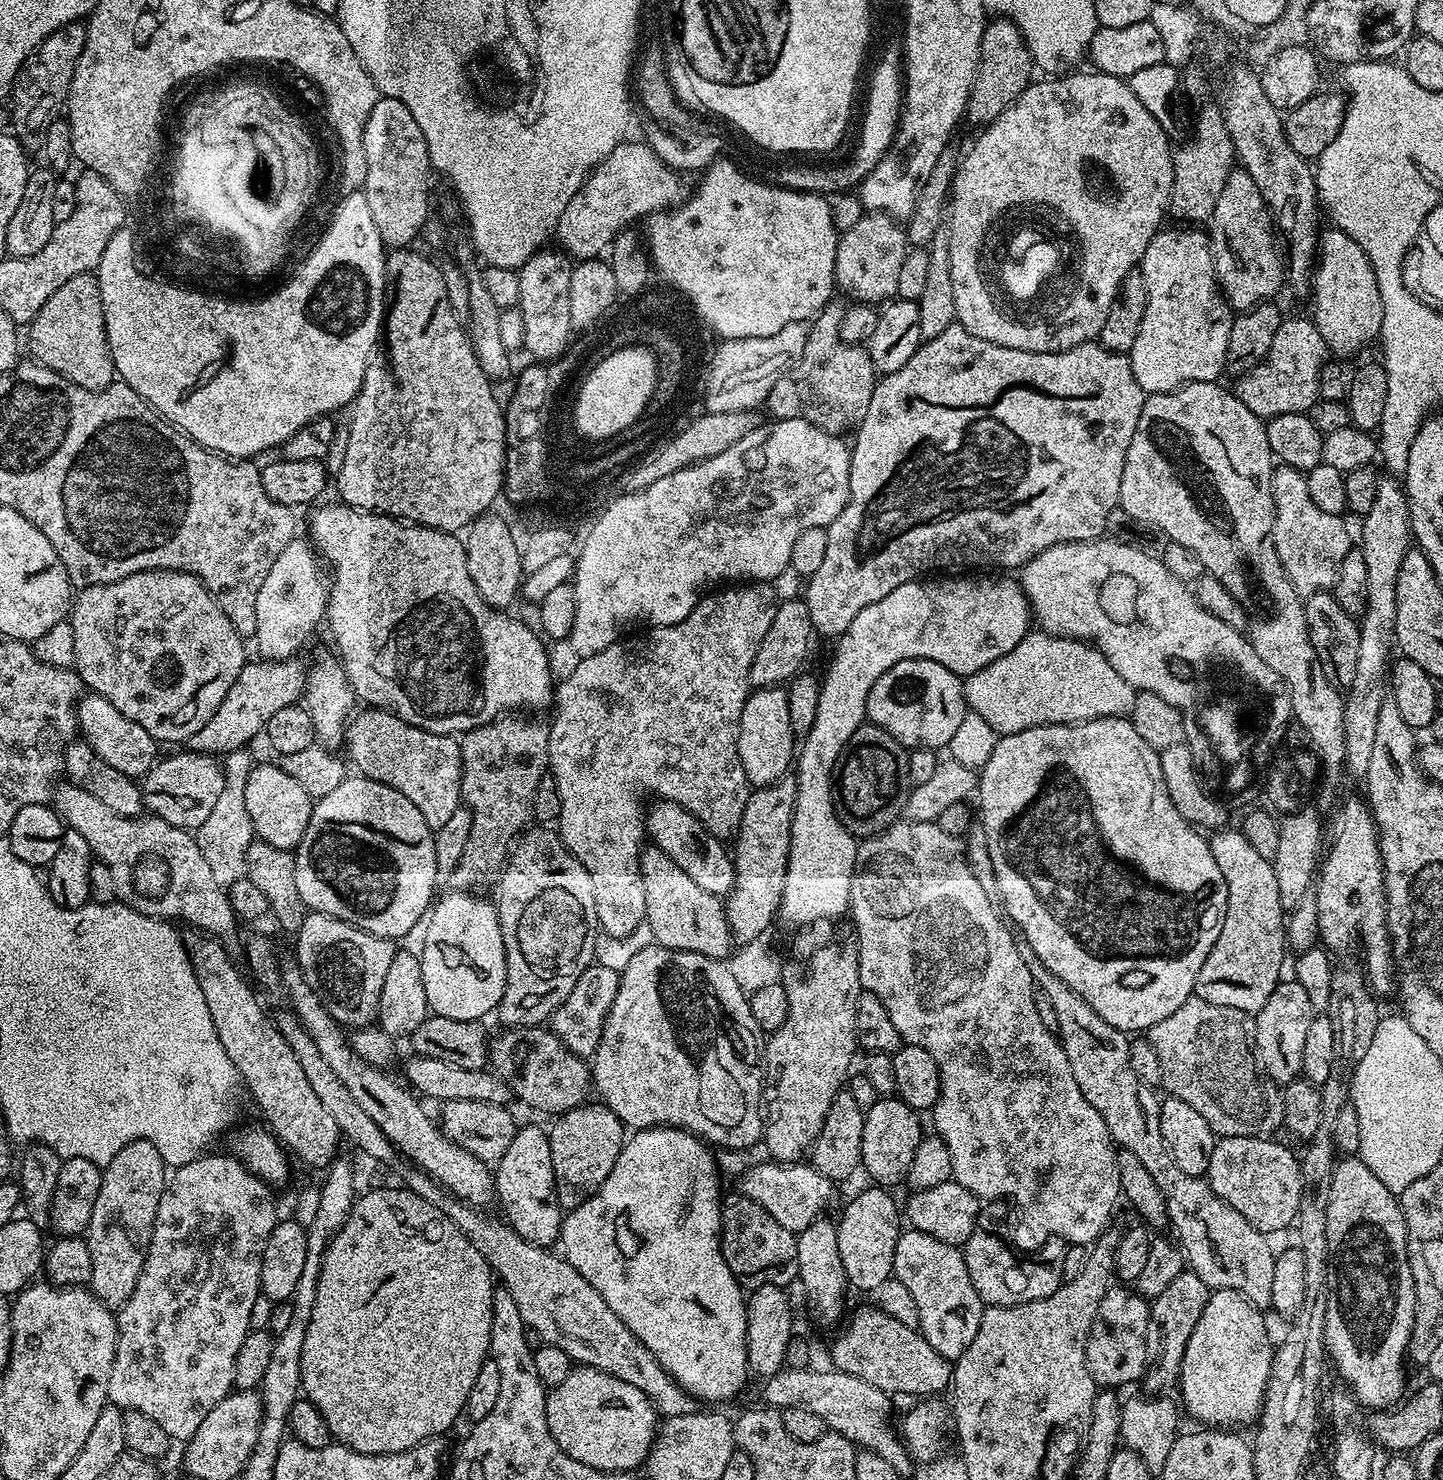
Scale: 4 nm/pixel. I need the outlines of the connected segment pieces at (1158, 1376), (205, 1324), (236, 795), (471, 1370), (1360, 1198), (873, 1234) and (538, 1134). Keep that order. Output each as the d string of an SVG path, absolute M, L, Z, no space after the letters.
M1185 1270L1162 1290L1151 1301L1150 1316L1153 1321L1160 1323L1160 1357L1155 1357L1154 1363L1145 1371L1142 1377L1143 1391L1148 1394L1160 1394L1165 1391L1167 1384L1175 1385L1180 1379L1180 1367L1184 1361L1184 1351L1190 1342L1190 1334L1194 1334L1194 1326L1198 1326L1198 1318L1202 1318L1202 1310L1206 1306L1210 1289L1198 1274Z
M201 1154L196 1159L186 1162L181 1168L175 1169L167 1177L164 1185L164 1193L158 1202L158 1214L154 1218L154 1230L150 1238L150 1246L146 1254L146 1262L142 1266L142 1274L138 1274L138 1282L134 1286L134 1294L130 1294L130 1298L125 1304L119 1305L118 1315L116 1316L116 1353L114 1354L114 1362L110 1370L110 1382L108 1383L107 1403L116 1404L119 1408L125 1410L139 1410L142 1414L154 1418L154 1422L158 1422L158 1426L162 1426L162 1430L166 1430L166 1434L173 1440L181 1440L187 1442L192 1439L193 1434L198 1430L198 1426L202 1426L202 1418L206 1418L206 1414L210 1414L210 1410L214 1410L214 1406L218 1406L218 1402L222 1402L222 1398L226 1398L233 1391L234 1385L234 1362L238 1358L238 1349L241 1348L242 1342L246 1342L249 1331L251 1329L251 1312L255 1308L255 1300L262 1296L260 1291L260 1279L262 1278L262 1250L266 1250L266 1238L270 1238L270 1230L274 1230L274 1226L278 1223L278 1215L276 1216L276 1204L272 1201L273 1189L264 1181L255 1176L246 1165L240 1163L235 1155L228 1156L208 1156L212 1154Z
M245 749L229 752L223 759L224 788L221 796L217 799L217 805L210 810L210 817L195 831L196 845L199 852L209 863L213 871L214 882L227 888L240 877L247 875L246 851L249 850L255 839L253 824L250 822L250 814L246 811L245 788L249 770L254 767L254 759Z
M407 1187L400 1188L376 1188L373 1192L357 1195L350 1214L346 1218L346 1222L336 1232L336 1237L328 1242L328 1249L324 1252L322 1258L322 1270L318 1274L318 1292L314 1294L314 1310L310 1314L310 1326L306 1326L306 1342L302 1342L302 1374L300 1375L300 1386L303 1395L314 1406L318 1406L318 1410L322 1410L322 1418L326 1418L326 1426L330 1426L333 1441L339 1442L345 1448L352 1448L356 1452L361 1452L367 1456L385 1456L391 1452L405 1452L414 1446L418 1446L423 1440L431 1440L433 1438L443 1437L444 1431L455 1422L464 1412L464 1403L470 1394L470 1386L474 1386L474 1378L478 1375L478 1370L482 1370L482 1362L489 1359L492 1350L492 1294L494 1291L494 1273L488 1267L486 1258L474 1246L474 1242L470 1242L470 1238L466 1238L466 1234L462 1234L462 1230L458 1230L458 1226L454 1226L454 1222L450 1222L450 1218L446 1218L446 1214L442 1214L442 1210L438 1210L438 1206L434 1206L430 1202L426 1202L426 1198L422 1198L418 1194L408 1191Z
M1348 1154L1337 1159L1336 1169L1332 1172L1332 1189L1330 1190L1330 1207L1326 1209L1326 1242L1328 1243L1328 1266L1330 1279L1328 1281L1328 1301L1326 1302L1326 1326L1324 1330L1324 1347L1329 1361L1336 1363L1340 1376L1345 1380L1347 1391L1356 1397L1357 1405L1364 1404L1368 1410L1388 1410L1399 1405L1405 1399L1404 1392L1404 1364L1408 1354L1408 1343L1412 1337L1412 1327L1416 1317L1416 1287L1408 1261L1408 1227L1404 1221L1404 1212L1400 1208L1397 1193L1391 1192L1366 1166L1366 1162L1359 1155Z
M868 1186L845 1206L840 1220L835 1221L842 1270L853 1289L861 1288L868 1294L875 1293L882 1282L893 1279L894 1246L898 1246L902 1231L902 1212L896 1209L896 1200L888 1192L891 1191L880 1186Z
M528 1124L517 1127L510 1150L494 1168L494 1196L504 1207L503 1219L526 1242L551 1249L560 1239L562 1209L556 1200L554 1170L550 1158L550 1142L545 1129Z

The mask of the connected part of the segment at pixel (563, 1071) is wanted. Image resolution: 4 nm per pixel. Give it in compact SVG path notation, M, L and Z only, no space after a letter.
M547 1027L505 1029L500 1037L489 1041L489 1065L501 1076L513 1095L532 1102L532 1110L563 1115L580 1107L587 1099L591 1085L589 1065L570 1051Z

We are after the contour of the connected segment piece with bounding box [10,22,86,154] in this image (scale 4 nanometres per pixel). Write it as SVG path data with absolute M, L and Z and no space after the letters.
M67 24L54 30L22 62L10 93L10 128L25 152L35 154L43 149L47 128L57 114L65 111L74 66L82 58L82 46L86 46L85 25Z

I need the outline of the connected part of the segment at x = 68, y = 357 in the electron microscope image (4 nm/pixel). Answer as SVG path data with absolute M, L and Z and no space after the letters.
M92 272L74 274L70 282L58 286L58 290L46 298L46 306L42 306L27 325L26 332L26 348L32 351L29 352L31 359L62 374L70 382L91 392L102 392L117 379L106 338L99 275Z

